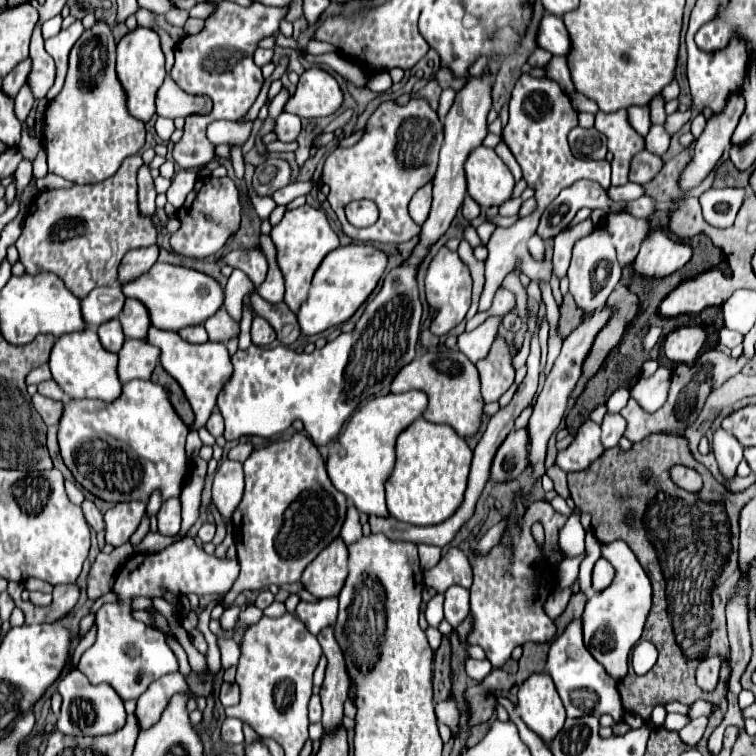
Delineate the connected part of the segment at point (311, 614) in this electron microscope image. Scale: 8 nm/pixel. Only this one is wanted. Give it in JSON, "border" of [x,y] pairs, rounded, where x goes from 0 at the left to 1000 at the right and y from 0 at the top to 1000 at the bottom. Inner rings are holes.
{"border":[[[426,792],[418,798],[397,795],[392,803],[392,813],[413,840],[421,840],[426,832],[442,827],[444,811],[447,811],[447,792]]]}

